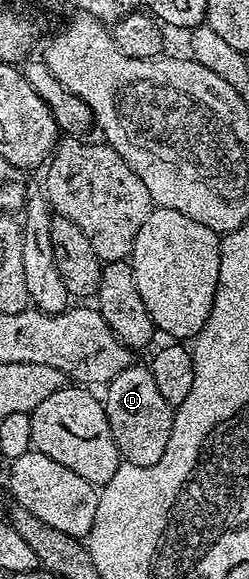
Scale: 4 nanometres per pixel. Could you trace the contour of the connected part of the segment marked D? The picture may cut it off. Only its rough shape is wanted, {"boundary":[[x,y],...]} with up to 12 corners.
{"boundary":[[126,368],[104,409],[120,458],[159,462],[174,408],[150,368]]}

